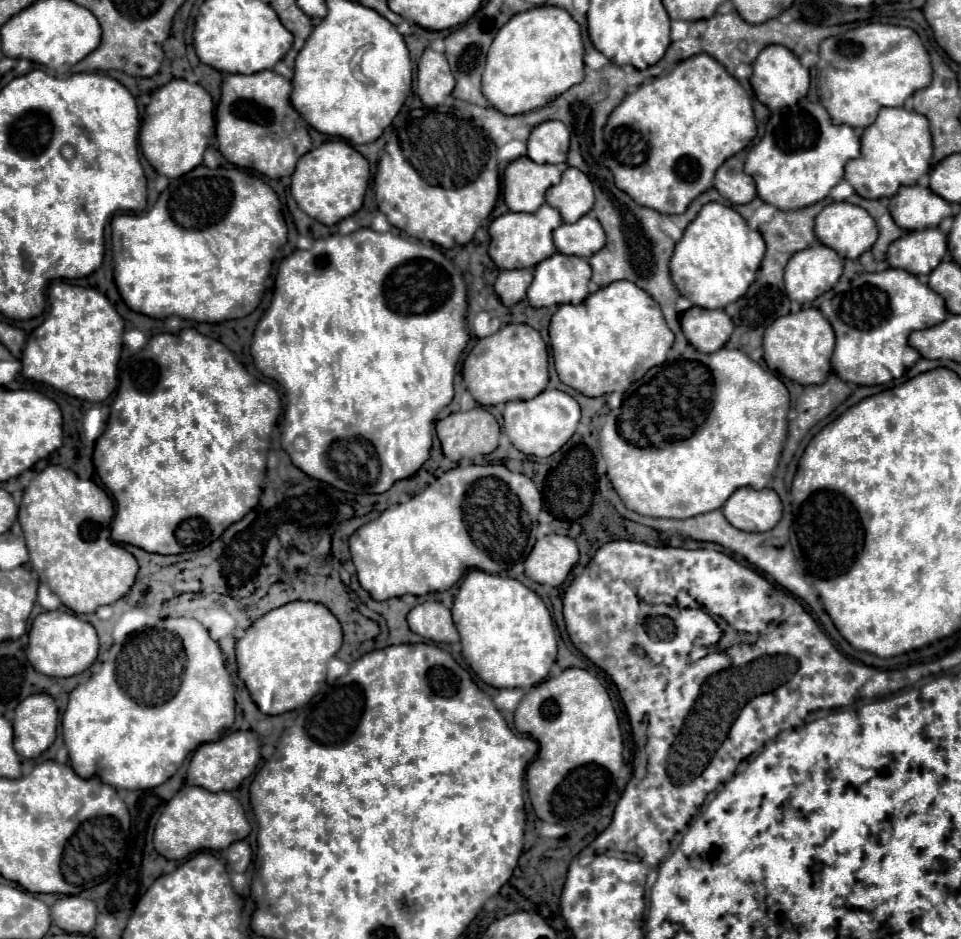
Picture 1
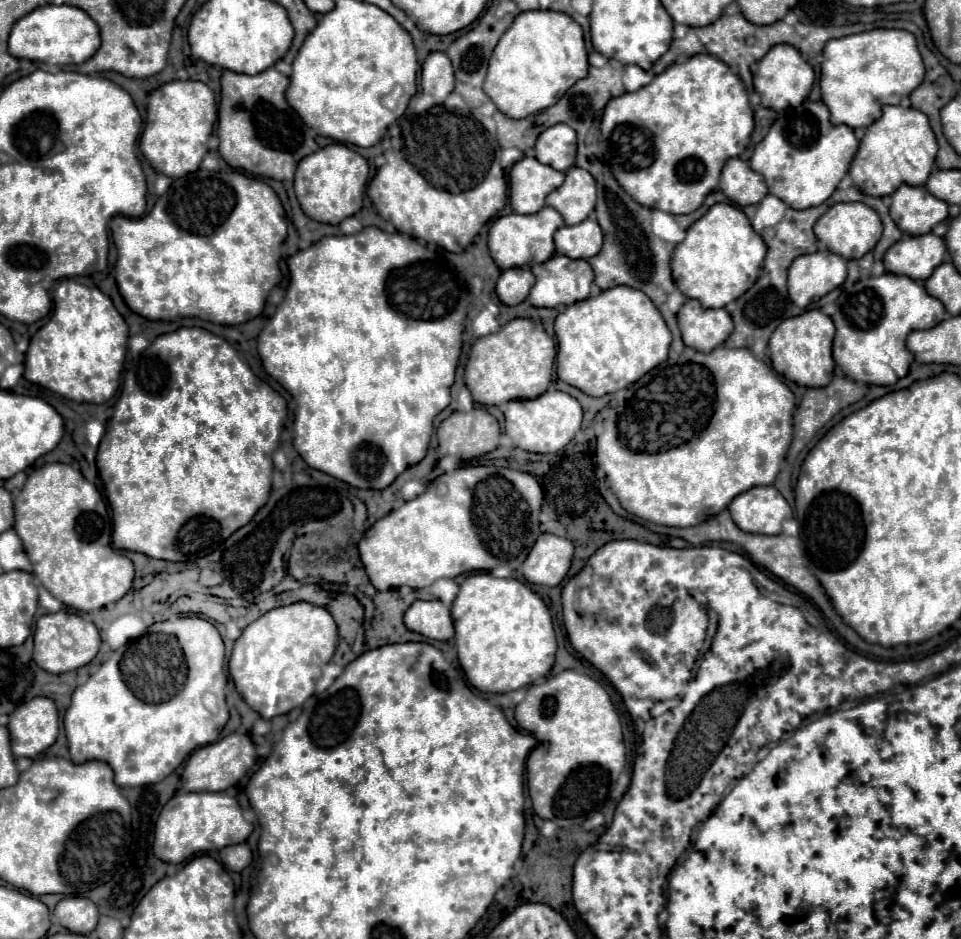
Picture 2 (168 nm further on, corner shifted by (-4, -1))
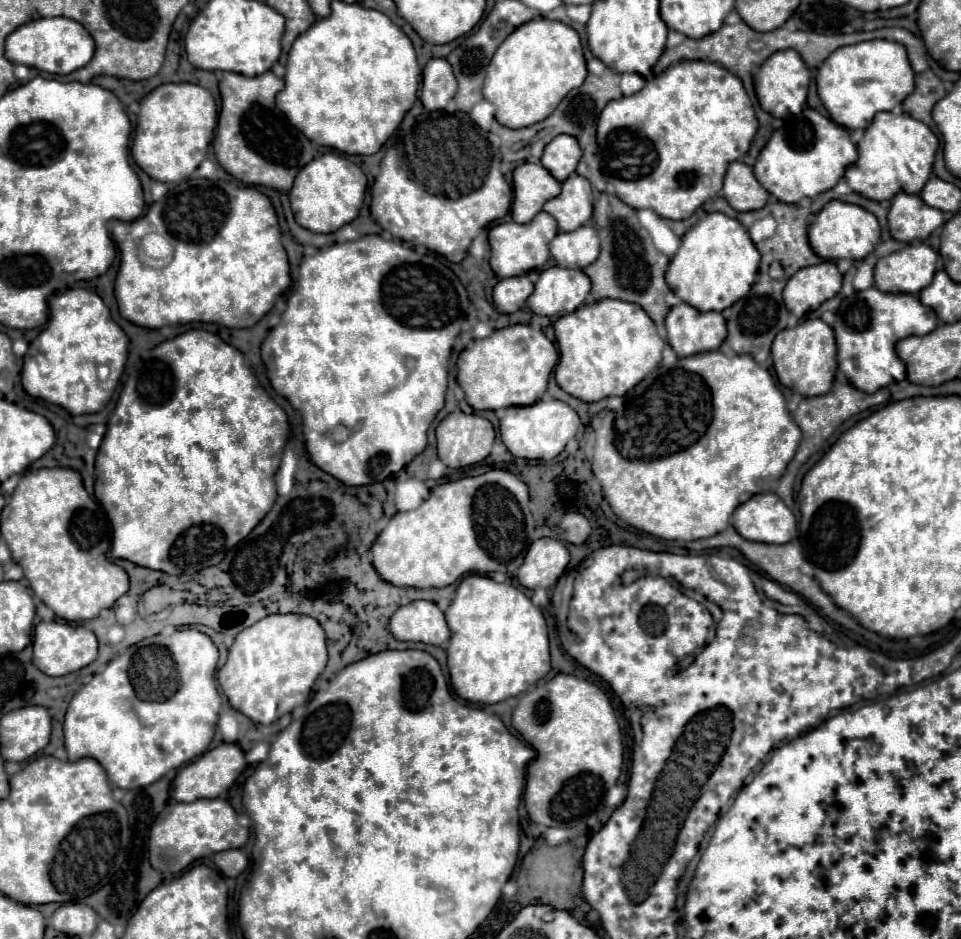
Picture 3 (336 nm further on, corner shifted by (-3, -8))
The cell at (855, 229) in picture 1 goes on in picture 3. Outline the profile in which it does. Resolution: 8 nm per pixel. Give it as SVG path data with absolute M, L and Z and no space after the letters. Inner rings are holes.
M833 200L813 218L809 226L809 242L811 242L811 248L821 258L827 258L827 260L839 260L839 258L863 260L881 242L881 228L877 218L869 210L855 204Z

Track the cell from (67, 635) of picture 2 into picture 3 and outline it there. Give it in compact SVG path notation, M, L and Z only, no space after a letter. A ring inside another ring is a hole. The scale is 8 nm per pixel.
M39 622L33 636L33 662L47 676L65 676L69 672L89 666L97 658L97 638L83 626L69 626L61 622Z

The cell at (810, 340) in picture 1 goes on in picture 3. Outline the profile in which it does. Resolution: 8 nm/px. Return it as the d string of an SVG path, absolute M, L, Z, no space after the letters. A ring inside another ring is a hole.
M805 320L795 328L781 330L771 346L771 356L773 356L773 368L777 374L777 380L803 394L803 396L819 396L827 394L831 390L835 372L837 372L837 362L835 362L835 336L831 326L827 326L823 320Z

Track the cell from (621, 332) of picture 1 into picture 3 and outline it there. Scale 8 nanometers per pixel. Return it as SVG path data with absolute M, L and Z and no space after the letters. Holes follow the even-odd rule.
M599 300L593 306L581 306L579 310L561 316L555 322L554 330L555 342L561 354L554 368L555 380L567 394L583 402L599 402L609 396L623 396L661 364L661 352L665 342L657 334L655 322L639 304L623 300Z

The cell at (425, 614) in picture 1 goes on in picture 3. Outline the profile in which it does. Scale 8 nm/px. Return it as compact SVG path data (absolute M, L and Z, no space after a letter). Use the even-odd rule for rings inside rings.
M415 600L407 606L401 606L391 616L389 630L397 640L427 642L435 646L445 644L451 636L445 614L437 608L437 604L427 600Z

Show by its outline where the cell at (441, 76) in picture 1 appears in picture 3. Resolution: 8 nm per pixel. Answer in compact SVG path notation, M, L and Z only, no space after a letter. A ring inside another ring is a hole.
M431 58L423 68L421 102L427 110L443 110L453 98L457 86L451 64L445 58Z

